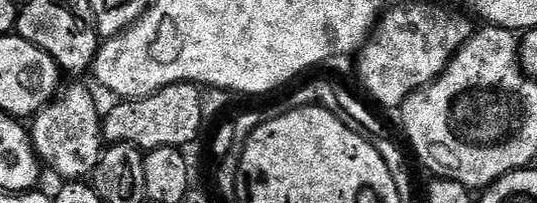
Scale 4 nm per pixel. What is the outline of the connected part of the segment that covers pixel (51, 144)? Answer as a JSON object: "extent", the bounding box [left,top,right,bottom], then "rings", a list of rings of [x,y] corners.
{"extent":[29,84,105,180],"rings":[[[75,84],[58,93],[58,100],[44,105],[34,115],[39,124],[31,124],[29,133],[35,146],[35,153],[63,180],[83,180],[91,176],[99,157],[105,149],[101,127],[101,115],[94,106],[93,97],[86,85]]]}

